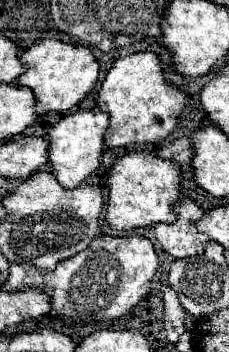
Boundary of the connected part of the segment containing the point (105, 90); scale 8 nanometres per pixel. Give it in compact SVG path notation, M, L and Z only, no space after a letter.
M136 52L118 58L108 70L98 94L96 106L108 112L110 126L106 132L106 148L118 148L126 144L156 144L164 140L178 124L178 116L186 106L186 94L172 86L162 84L160 58L152 52Z

